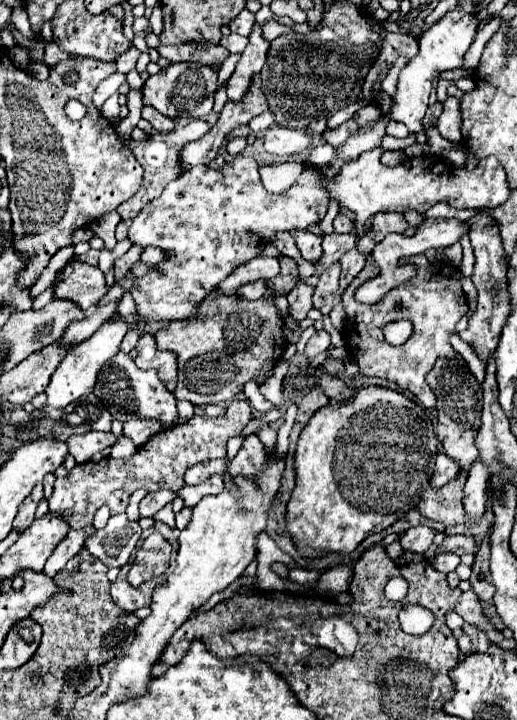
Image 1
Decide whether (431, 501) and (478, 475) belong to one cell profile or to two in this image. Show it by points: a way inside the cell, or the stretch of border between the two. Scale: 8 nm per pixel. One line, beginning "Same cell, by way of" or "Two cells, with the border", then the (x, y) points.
Two cells, with the border (467, 470), (467, 480), (464, 488), (464, 499), (462, 500), (462, 502), (464, 503), (465, 511), (467, 512), (467, 517)

